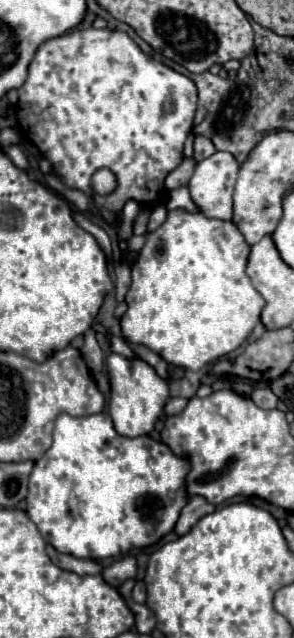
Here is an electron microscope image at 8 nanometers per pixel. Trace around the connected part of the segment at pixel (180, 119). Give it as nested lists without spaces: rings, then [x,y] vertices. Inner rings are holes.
[[[83,28],[49,38],[37,48],[35,58],[29,64],[29,76],[19,88],[17,122],[23,134],[51,162],[53,172],[67,188],[85,192],[93,208],[121,214],[129,200],[135,200],[149,210],[163,206],[169,200],[165,178],[183,162],[183,144],[193,128],[195,110],[197,88],[191,78],[149,58],[127,32]],[[99,168],[109,168],[117,176],[119,186],[109,196],[99,196],[91,190],[91,176]]]

